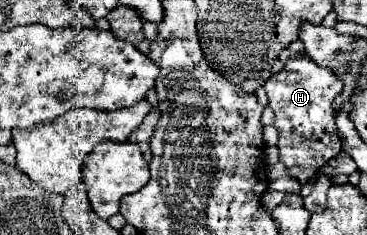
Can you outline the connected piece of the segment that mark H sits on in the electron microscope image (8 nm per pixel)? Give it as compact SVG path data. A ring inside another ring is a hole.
M297 56L287 60L285 68L271 76L263 88L269 96L269 106L275 112L273 126L279 134L277 146L281 162L287 166L289 176L303 186L323 164L341 152L341 140L337 134L331 102L343 90L343 82L333 72L329 72L329 68L317 66L307 56Z

